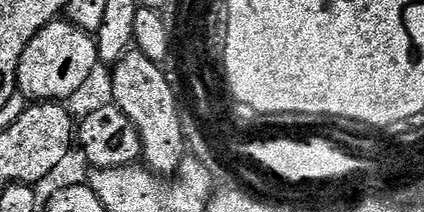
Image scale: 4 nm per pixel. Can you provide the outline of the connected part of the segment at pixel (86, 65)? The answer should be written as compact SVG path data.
M57 18L50 21L42 30L38 30L38 34L34 34L34 38L30 38L30 46L26 46L26 50L22 50L22 62L18 62L16 87L32 102L64 102L67 101L67 96L74 95L91 78L95 68L98 68L98 57L93 33L84 32L66 18Z

